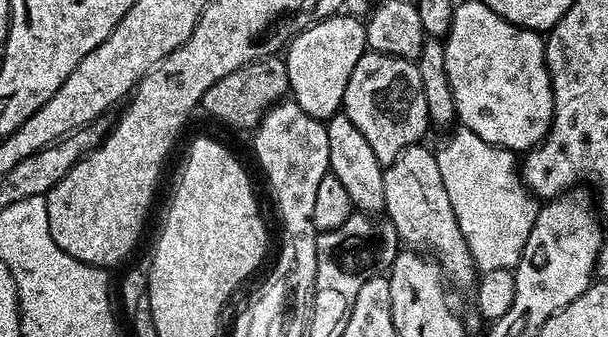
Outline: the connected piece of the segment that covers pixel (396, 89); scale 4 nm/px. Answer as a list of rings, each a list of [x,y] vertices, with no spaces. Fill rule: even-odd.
[[[367,49],[356,61],[348,89],[344,89],[342,111],[364,133],[364,141],[372,145],[372,153],[383,165],[388,165],[404,153],[404,149],[421,144],[426,127],[431,126],[428,101],[424,101],[424,81],[420,81],[417,62],[385,55]]]

